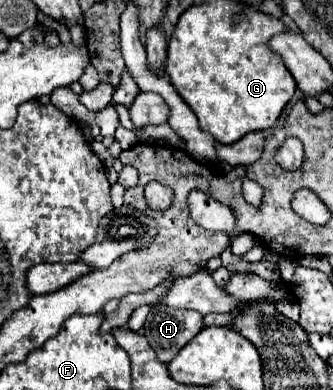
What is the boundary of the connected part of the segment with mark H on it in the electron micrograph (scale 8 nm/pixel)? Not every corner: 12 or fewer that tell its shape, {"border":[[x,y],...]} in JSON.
{"border":[[152,305],[144,323],[158,359],[170,363],[200,333],[200,313]]}

